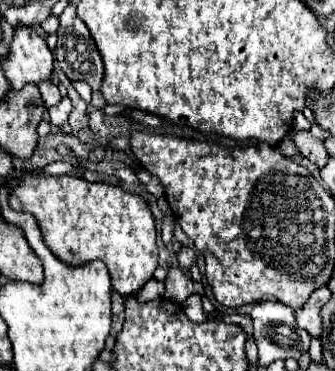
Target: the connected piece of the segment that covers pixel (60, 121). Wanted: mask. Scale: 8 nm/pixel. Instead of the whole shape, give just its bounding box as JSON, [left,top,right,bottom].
[49,96,71,126]

